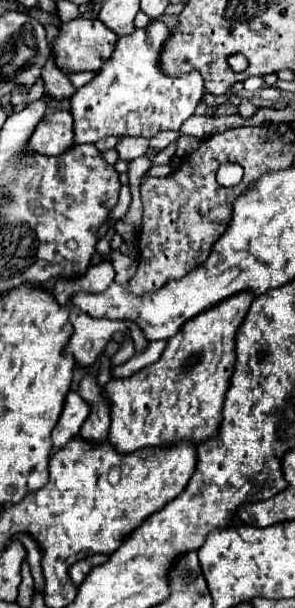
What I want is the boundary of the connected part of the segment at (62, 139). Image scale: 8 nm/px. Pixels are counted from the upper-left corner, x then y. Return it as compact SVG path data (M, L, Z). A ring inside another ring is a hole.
M58 110L54 114L44 116L44 120L28 138L26 150L44 156L58 156L64 154L72 146L72 142L74 142L72 114L68 110Z

